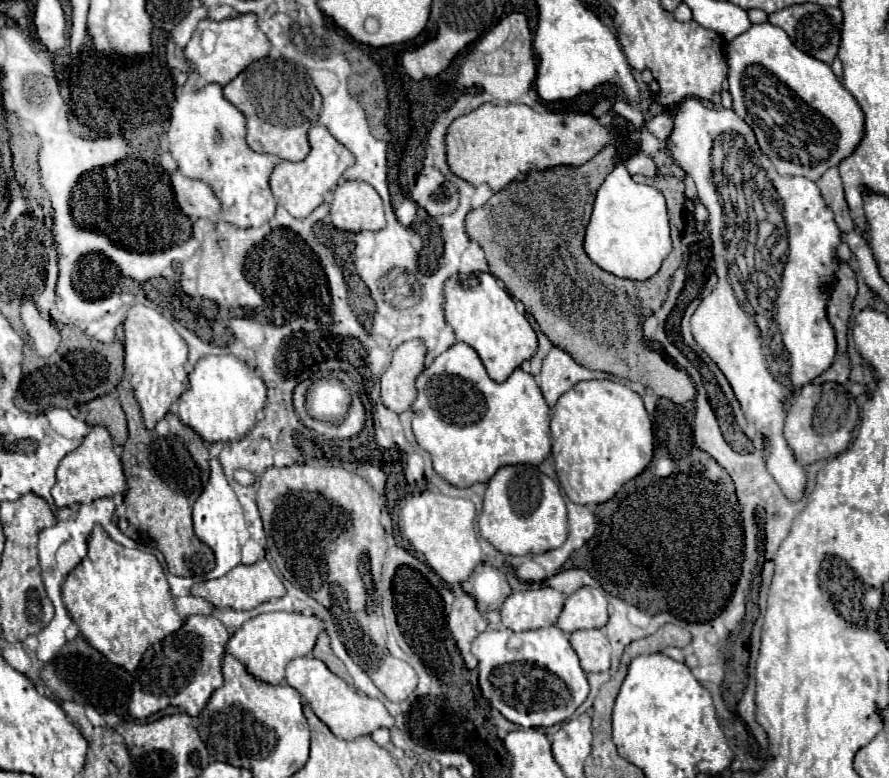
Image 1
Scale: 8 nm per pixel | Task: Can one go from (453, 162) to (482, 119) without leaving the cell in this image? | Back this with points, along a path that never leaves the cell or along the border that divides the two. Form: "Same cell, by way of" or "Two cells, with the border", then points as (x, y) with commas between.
Same cell, by way of (462, 158)

